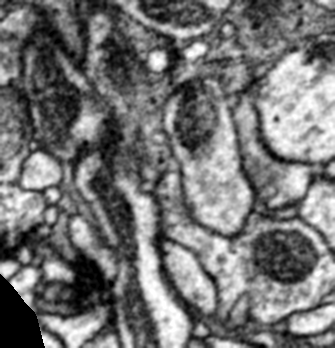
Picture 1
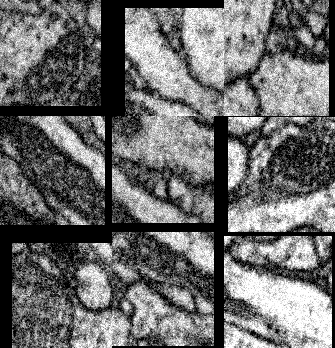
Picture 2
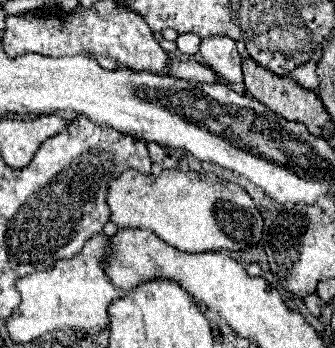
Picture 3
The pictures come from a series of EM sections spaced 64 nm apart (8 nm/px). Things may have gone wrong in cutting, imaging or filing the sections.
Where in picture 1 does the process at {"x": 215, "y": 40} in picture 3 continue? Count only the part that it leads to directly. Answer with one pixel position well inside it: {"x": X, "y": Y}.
{"x": 42, "y": 169}

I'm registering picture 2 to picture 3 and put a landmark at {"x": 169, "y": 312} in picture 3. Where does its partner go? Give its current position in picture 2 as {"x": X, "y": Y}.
{"x": 219, "y": 49}

